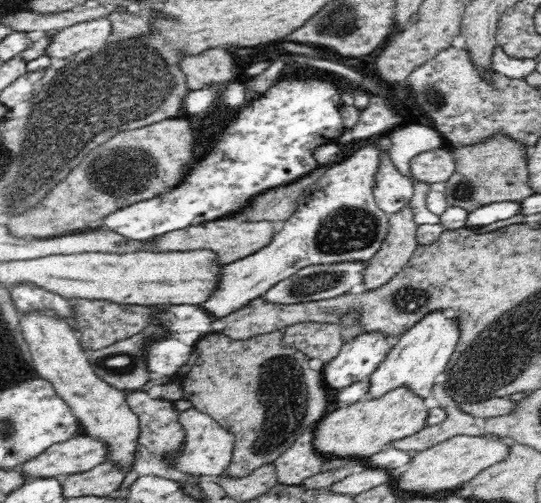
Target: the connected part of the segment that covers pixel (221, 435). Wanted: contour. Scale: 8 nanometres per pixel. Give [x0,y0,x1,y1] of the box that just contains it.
[163,407,235,477]

